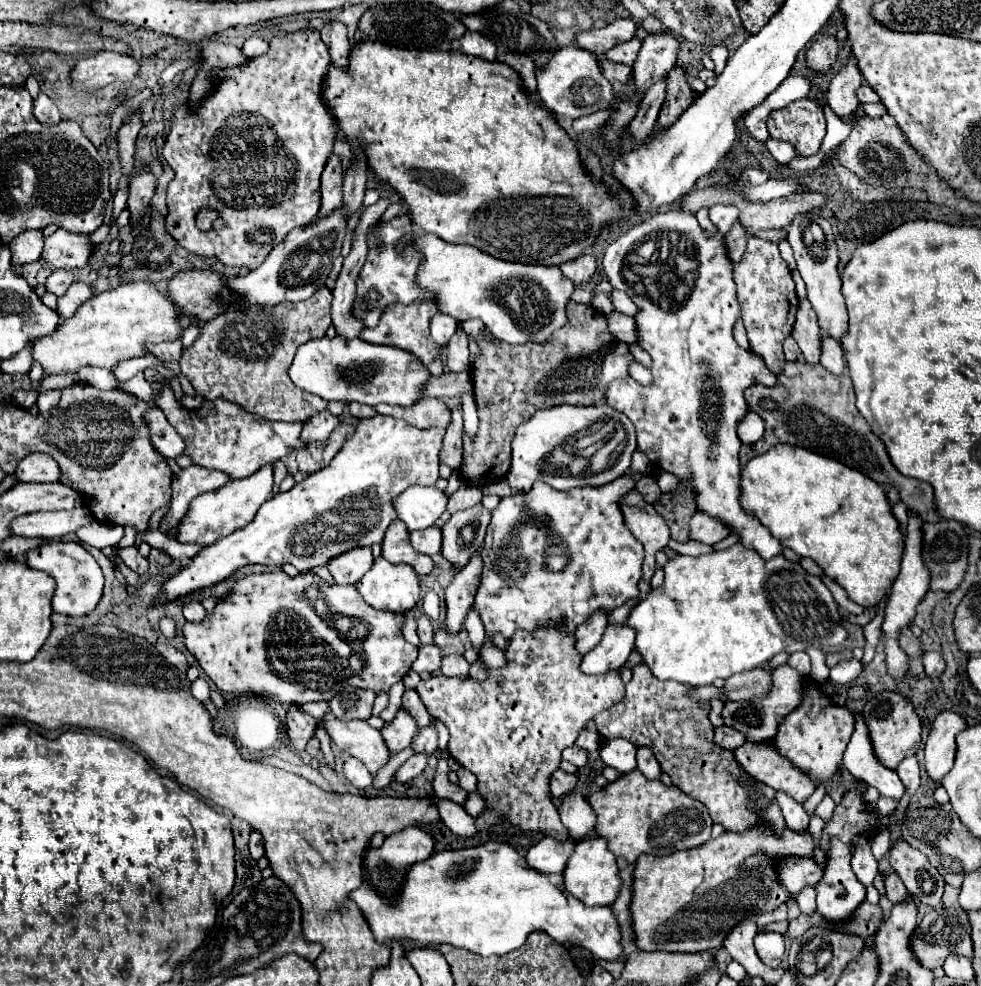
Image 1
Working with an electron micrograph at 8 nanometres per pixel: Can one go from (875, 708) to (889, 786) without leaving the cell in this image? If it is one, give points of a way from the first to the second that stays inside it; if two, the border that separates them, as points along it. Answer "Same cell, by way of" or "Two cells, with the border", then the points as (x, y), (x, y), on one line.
Two cells, with the border (860, 715), (863, 717), (865, 726), (868, 728), (868, 735), (870, 738), (870, 743), (872, 744), (874, 750), (874, 757), (885, 768), (896, 770)

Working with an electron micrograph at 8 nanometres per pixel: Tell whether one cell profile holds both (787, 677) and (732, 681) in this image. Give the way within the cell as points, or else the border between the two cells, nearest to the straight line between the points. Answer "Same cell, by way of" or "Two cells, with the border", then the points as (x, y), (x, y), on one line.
Two cells, with the border (728, 701), (752, 700), (754, 697), (763, 697), (769, 694), (770, 689), (773, 687), (772, 671)

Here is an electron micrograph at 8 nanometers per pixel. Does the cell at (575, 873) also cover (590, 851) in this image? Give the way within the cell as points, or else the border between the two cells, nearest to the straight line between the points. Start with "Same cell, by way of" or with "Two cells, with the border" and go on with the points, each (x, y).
Same cell, by way of (585, 871)

